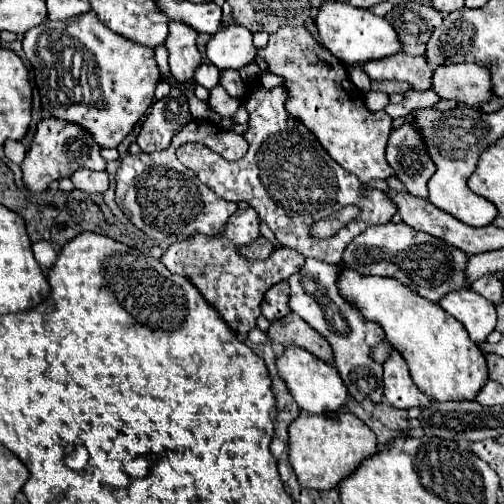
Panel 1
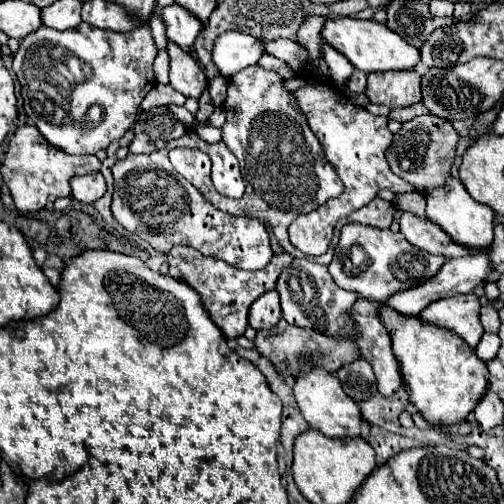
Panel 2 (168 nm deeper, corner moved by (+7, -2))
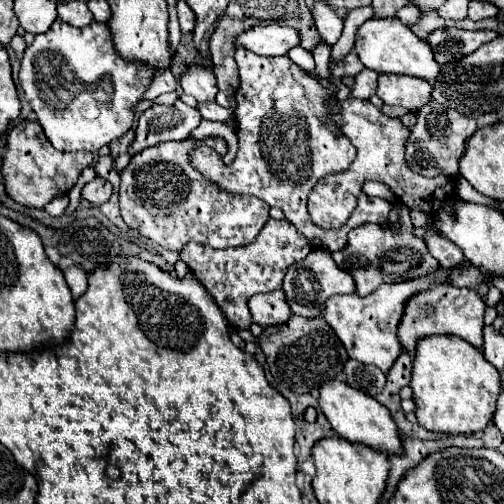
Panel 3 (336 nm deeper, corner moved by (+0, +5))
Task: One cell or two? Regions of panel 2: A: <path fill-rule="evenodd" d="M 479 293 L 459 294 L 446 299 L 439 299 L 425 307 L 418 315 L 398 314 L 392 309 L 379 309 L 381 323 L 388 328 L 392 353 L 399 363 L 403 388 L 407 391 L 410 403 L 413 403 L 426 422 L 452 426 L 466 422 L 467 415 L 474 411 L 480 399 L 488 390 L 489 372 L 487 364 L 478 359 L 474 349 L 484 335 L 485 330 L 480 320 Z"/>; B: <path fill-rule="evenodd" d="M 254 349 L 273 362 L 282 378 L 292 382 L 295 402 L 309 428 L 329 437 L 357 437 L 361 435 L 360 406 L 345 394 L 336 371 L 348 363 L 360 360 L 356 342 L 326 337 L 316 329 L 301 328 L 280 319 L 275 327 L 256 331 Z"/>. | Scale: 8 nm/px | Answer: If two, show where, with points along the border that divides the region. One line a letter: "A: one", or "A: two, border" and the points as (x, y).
A: two, border (420, 316), (423, 321), (452, 330), (473, 349)
B: two, border (335, 374), (315, 366), (300, 373), (292, 382)

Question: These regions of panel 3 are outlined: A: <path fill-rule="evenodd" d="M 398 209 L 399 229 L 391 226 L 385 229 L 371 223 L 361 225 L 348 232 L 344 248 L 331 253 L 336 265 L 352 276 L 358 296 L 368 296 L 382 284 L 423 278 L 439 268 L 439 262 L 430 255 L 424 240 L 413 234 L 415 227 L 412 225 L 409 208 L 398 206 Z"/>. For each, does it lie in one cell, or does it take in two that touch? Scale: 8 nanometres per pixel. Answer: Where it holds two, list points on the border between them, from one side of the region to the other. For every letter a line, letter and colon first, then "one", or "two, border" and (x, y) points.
A: one

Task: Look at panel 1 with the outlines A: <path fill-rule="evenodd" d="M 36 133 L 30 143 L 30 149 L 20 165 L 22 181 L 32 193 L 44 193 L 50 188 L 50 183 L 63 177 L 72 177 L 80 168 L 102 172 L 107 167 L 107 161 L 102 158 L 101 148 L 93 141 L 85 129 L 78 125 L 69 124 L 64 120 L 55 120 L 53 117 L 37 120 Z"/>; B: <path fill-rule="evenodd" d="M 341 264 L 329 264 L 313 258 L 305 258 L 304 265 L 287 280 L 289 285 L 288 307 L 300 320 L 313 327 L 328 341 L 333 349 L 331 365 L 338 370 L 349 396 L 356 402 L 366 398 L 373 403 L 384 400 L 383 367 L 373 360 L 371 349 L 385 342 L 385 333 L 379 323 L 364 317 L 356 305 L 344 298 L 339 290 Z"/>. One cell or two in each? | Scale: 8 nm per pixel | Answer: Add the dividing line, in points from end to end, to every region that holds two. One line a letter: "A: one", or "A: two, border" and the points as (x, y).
A: one
B: one

